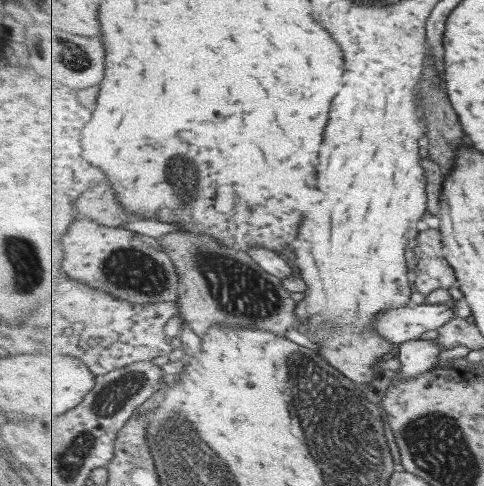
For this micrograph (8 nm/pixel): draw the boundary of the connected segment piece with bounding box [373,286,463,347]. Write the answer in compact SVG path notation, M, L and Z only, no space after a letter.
M457 286L449 290L451 298L441 304L405 305L395 309L385 309L377 313L373 323L373 330L381 334L381 338L393 342L395 346L419 338L429 330L439 330L439 327L449 323L455 312L452 306L454 301L463 298L463 291Z

